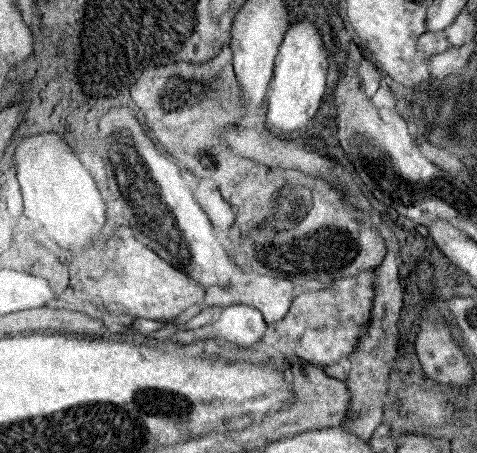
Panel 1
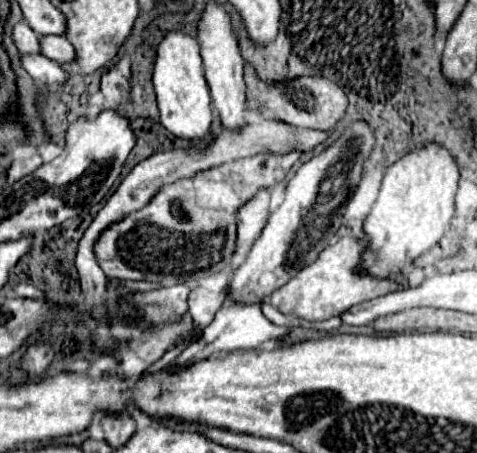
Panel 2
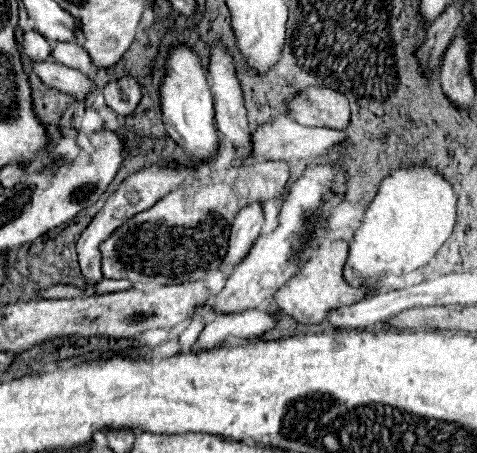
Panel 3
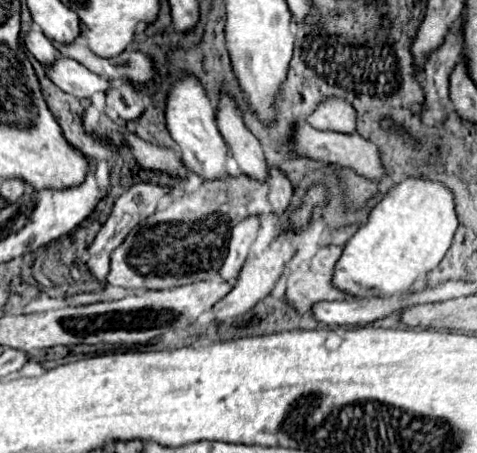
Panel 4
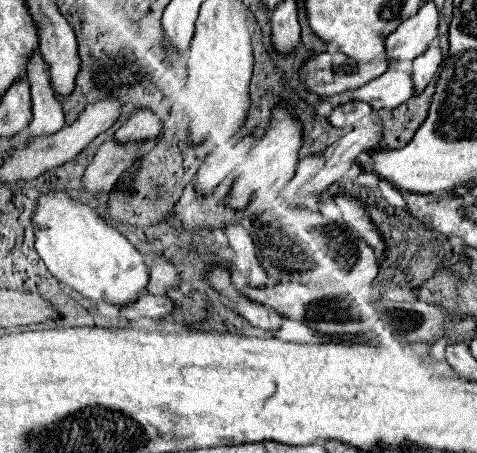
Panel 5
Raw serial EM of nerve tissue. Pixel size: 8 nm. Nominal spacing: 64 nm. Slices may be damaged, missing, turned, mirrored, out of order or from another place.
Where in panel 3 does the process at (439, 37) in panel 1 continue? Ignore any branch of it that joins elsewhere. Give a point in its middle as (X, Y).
(72, 54)

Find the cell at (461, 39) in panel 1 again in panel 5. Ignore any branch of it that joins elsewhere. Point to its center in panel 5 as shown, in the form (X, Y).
(423, 67)

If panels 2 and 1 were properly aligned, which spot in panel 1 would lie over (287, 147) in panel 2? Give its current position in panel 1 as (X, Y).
(189, 147)

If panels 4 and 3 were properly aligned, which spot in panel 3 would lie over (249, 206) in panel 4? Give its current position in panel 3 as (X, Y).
(245, 205)

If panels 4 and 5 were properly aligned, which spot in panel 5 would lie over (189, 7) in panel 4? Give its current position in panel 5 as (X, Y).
(285, 9)

